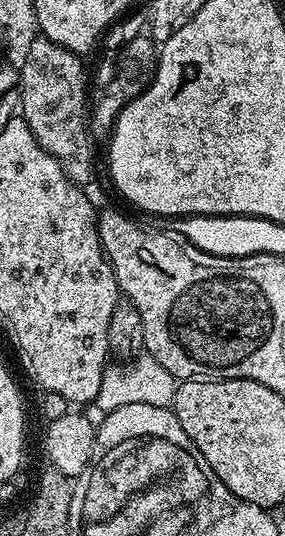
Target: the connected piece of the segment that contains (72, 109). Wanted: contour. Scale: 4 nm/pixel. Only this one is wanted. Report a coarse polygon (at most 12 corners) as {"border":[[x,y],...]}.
{"border":[[36,38],[19,71],[33,137],[95,208],[84,60]]}

